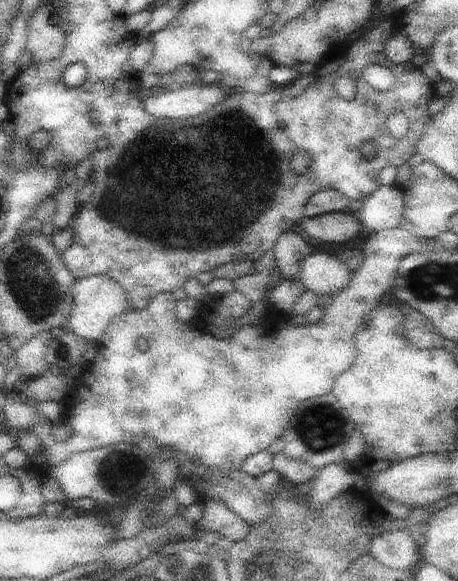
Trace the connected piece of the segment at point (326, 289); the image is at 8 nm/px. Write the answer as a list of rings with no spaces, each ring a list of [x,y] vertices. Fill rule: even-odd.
[[[317,253],[301,261],[299,281],[305,283],[305,289],[321,295],[339,295],[347,291],[353,283],[355,269],[349,269],[339,257],[329,253]]]

